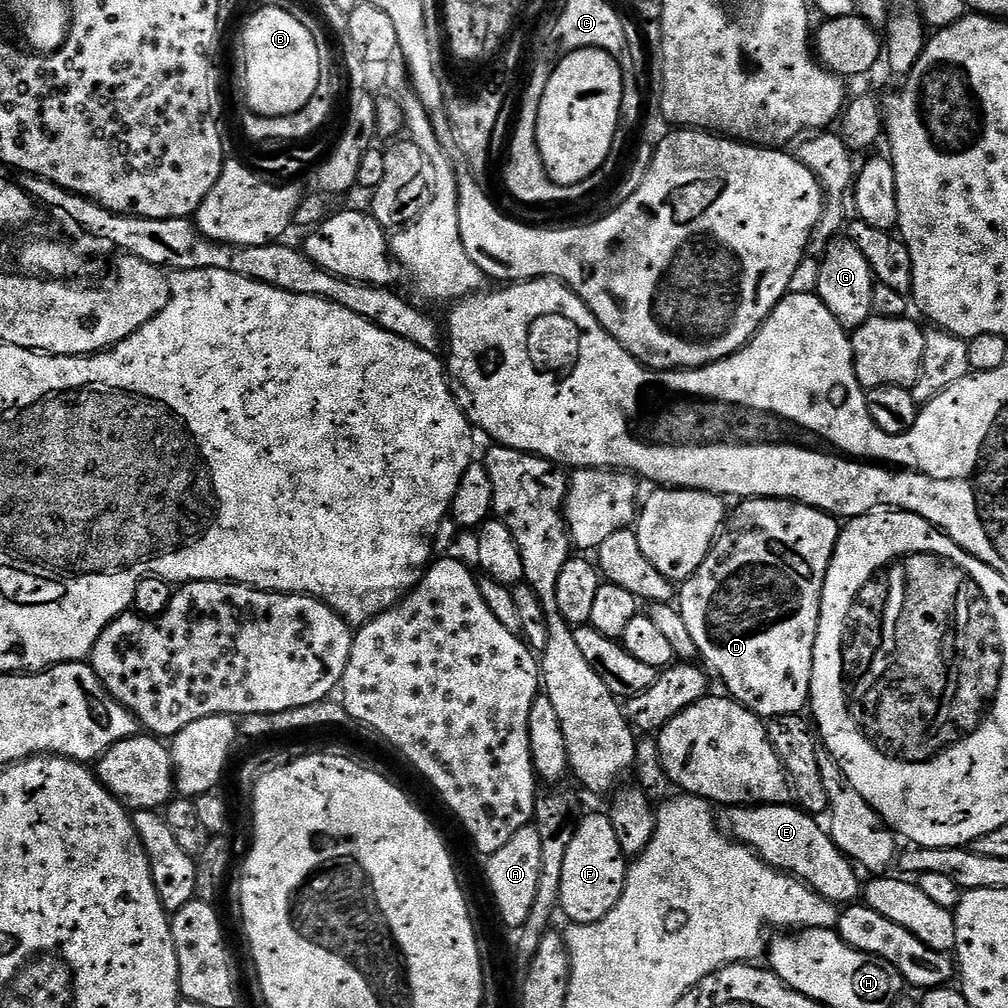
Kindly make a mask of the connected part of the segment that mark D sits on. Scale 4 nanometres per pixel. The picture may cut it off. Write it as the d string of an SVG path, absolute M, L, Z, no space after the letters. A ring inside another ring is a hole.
M744 498L737 504L740 505L733 512L731 509L722 531L717 535L711 550L706 554L702 566L698 566L698 570L690 579L679 585L678 607L686 622L686 627L690 629L690 634L694 638L694 646L698 646L699 659L713 673L716 671L720 675L721 682L728 687L726 692L731 699L736 700L742 707L748 708L755 716L761 718L795 716L803 713L810 704L808 695L810 694L810 678L812 677L812 663L814 662L814 638L818 630L822 586L826 582L826 570L830 566L830 558L834 554L834 546L840 537L842 524L837 517L832 516L829 512L823 512L809 504L800 504L796 500Z

